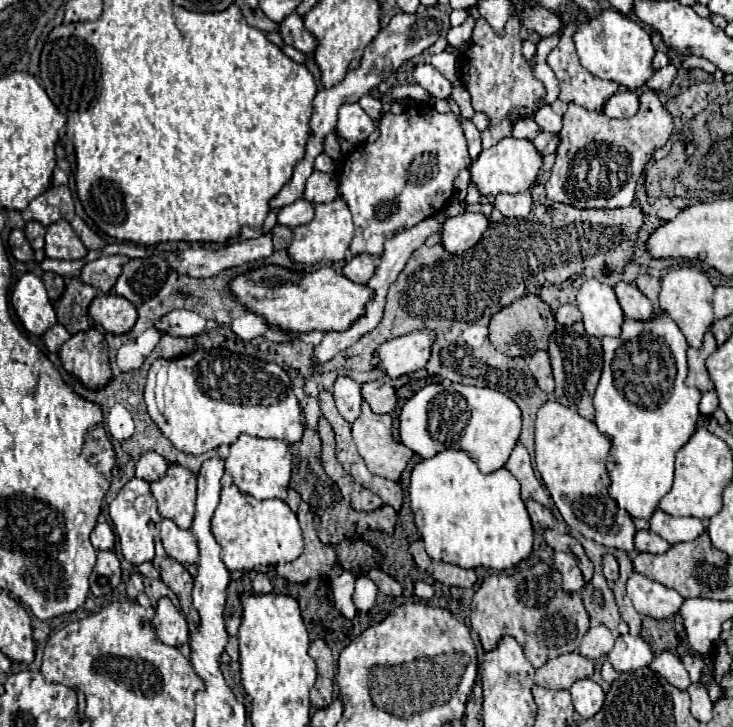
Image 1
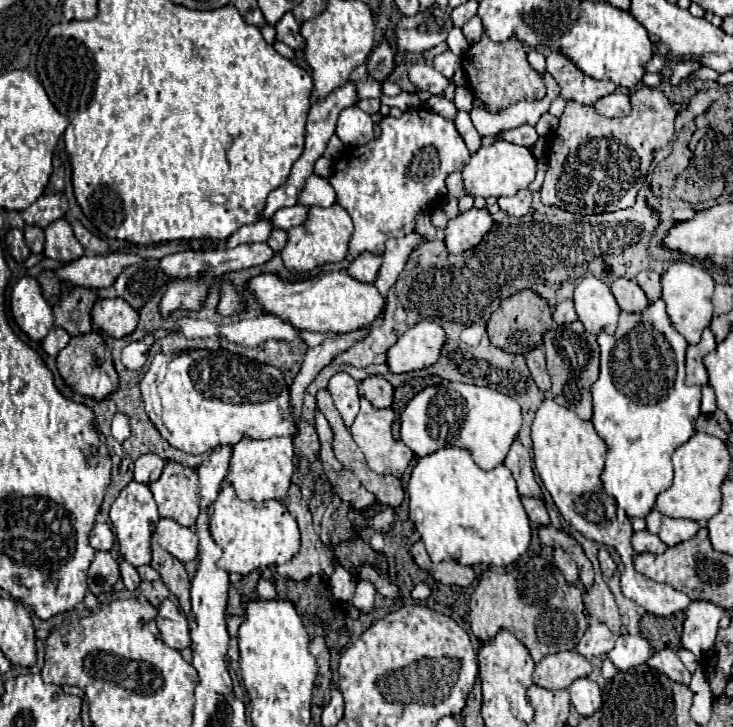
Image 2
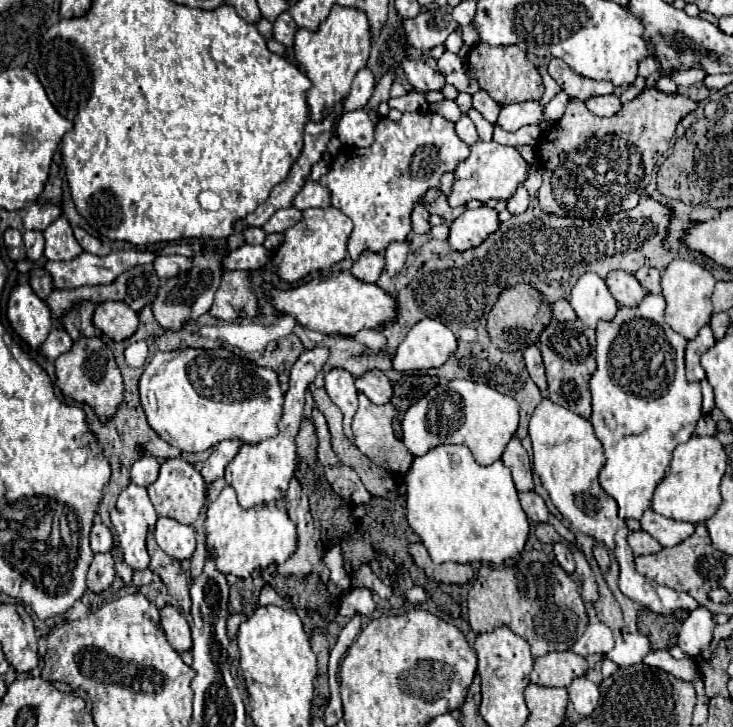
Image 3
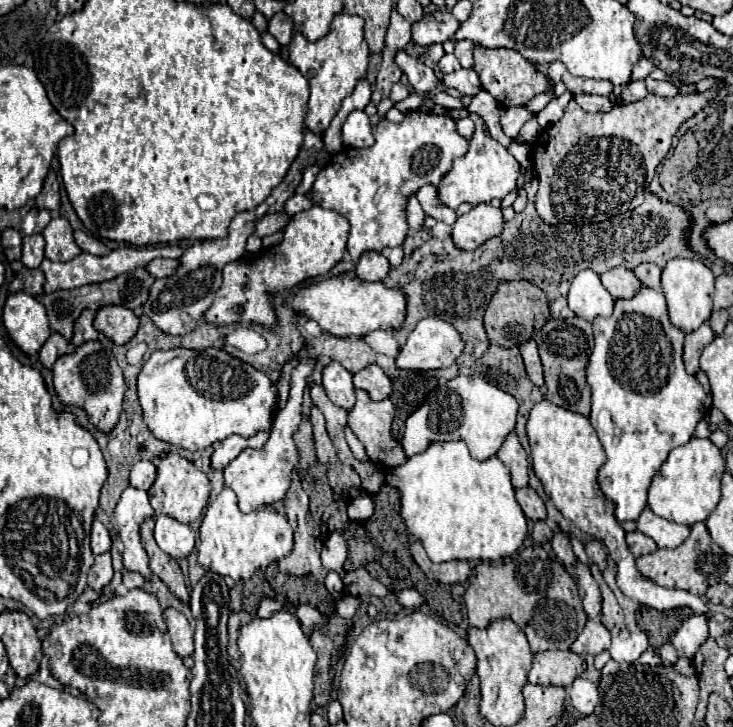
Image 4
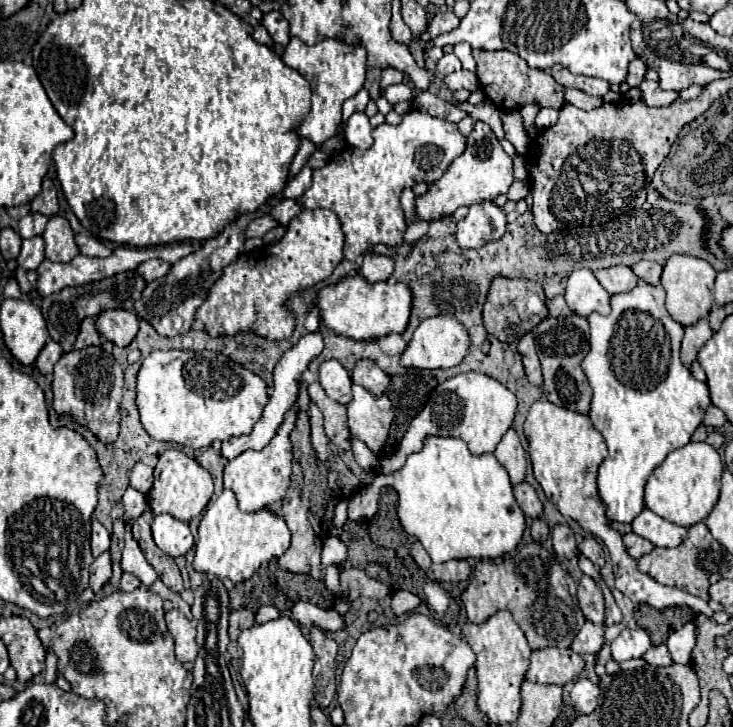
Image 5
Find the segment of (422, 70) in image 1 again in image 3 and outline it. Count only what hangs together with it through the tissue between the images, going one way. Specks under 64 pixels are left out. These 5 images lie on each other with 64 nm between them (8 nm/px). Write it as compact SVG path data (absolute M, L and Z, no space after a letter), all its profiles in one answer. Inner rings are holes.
M402 60L402 68L404 68L404 72L406 72L406 78L408 78L408 82L418 90L418 92L430 92L430 90L442 90L444 88L444 84L446 84L446 80L444 80L444 76L438 72L438 70L434 70L434 68L430 68L426 62L422 62L422 60L418 60L418 62L414 62L414 60Z

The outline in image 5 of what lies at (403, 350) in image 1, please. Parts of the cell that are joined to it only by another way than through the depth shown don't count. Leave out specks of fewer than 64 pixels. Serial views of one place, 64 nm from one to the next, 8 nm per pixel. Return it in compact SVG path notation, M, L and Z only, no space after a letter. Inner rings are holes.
M432 316L420 322L420 326L414 330L412 340L408 342L404 354L400 356L400 364L406 368L420 368L420 370L432 370L432 368L452 368L464 360L470 348L470 336L466 328L452 316Z

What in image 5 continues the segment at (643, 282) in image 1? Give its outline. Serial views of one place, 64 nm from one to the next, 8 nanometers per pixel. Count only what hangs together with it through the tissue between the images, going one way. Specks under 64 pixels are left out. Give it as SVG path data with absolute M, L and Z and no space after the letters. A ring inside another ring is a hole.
M642 260L638 262L636 266L632 266L634 274L644 280L646 284L652 284L652 286L658 286L660 284L660 276L662 276L662 266L656 264L656 262L648 262L648 260Z

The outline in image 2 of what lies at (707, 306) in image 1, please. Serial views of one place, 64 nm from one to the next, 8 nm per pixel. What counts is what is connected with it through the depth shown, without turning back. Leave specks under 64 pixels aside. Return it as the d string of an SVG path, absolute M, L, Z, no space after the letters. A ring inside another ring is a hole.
M688 262L672 264L662 276L662 300L666 302L666 310L674 322L674 328L688 340L688 344L698 344L702 330L710 326L712 292L714 292L714 280L710 278L710 274Z

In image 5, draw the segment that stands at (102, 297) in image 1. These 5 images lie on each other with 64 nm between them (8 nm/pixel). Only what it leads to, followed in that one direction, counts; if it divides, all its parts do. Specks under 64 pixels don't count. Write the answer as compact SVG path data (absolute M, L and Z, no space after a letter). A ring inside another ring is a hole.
M104 310L96 316L96 330L116 346L128 346L138 332L138 318L130 310Z

